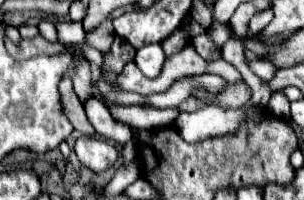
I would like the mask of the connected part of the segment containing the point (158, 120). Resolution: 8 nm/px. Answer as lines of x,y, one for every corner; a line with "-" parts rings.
109,104
107,106
111,116
127,122
133,128
159,128
159,126
169,126
175,122
179,110
177,108
151,108
151,106
123,106
123,104

